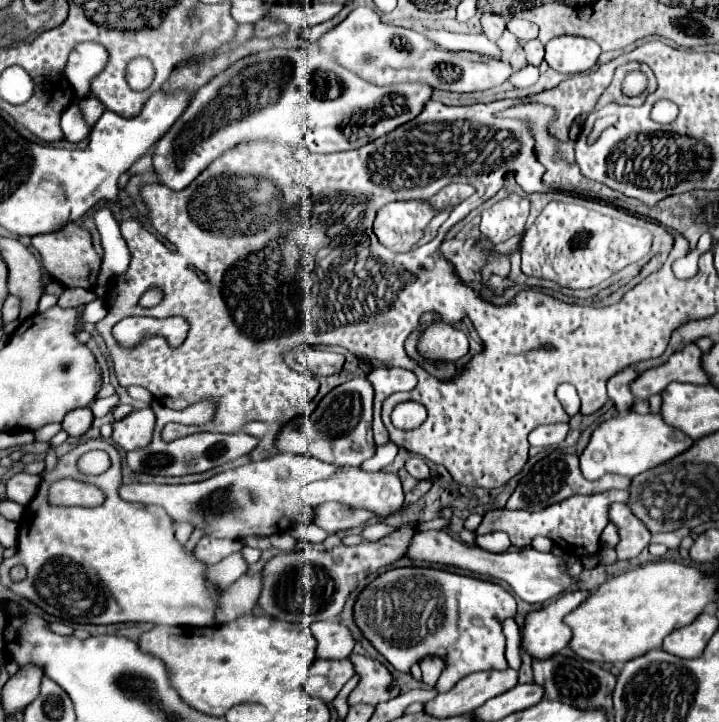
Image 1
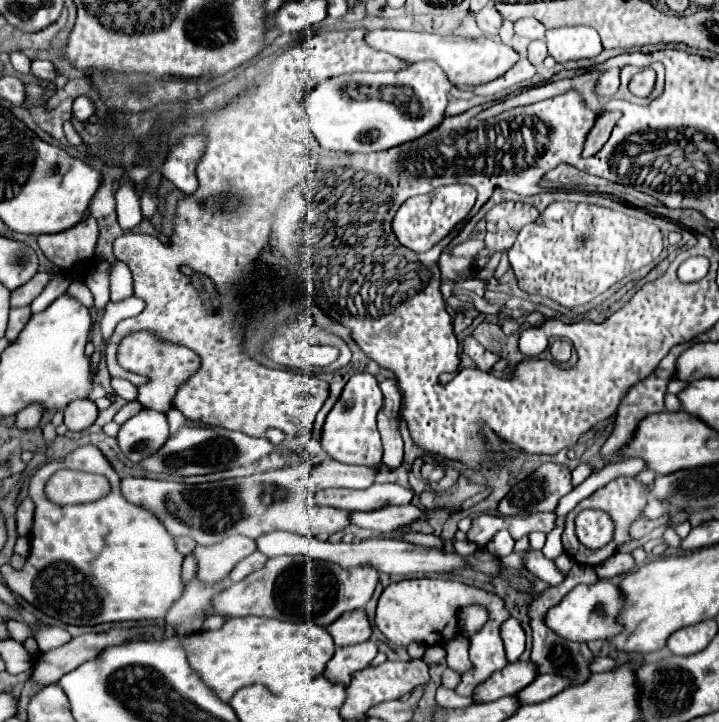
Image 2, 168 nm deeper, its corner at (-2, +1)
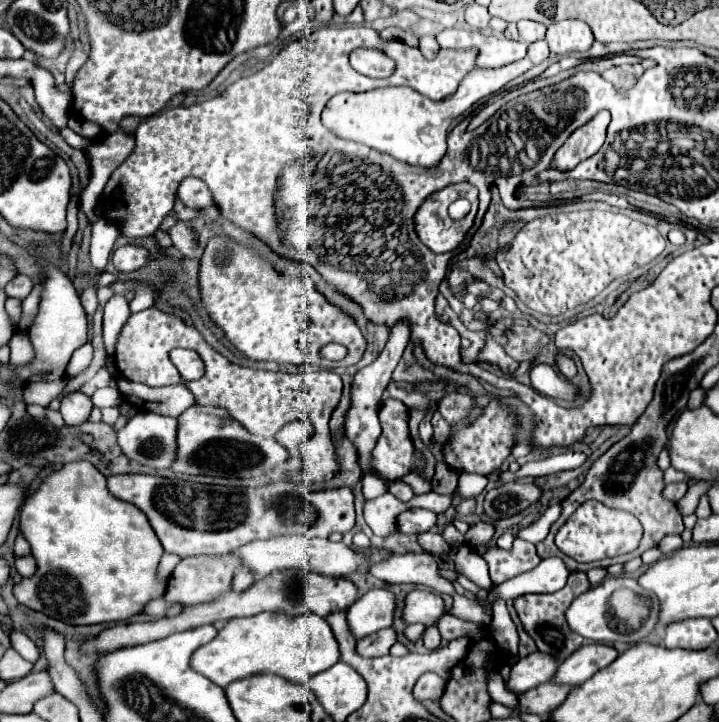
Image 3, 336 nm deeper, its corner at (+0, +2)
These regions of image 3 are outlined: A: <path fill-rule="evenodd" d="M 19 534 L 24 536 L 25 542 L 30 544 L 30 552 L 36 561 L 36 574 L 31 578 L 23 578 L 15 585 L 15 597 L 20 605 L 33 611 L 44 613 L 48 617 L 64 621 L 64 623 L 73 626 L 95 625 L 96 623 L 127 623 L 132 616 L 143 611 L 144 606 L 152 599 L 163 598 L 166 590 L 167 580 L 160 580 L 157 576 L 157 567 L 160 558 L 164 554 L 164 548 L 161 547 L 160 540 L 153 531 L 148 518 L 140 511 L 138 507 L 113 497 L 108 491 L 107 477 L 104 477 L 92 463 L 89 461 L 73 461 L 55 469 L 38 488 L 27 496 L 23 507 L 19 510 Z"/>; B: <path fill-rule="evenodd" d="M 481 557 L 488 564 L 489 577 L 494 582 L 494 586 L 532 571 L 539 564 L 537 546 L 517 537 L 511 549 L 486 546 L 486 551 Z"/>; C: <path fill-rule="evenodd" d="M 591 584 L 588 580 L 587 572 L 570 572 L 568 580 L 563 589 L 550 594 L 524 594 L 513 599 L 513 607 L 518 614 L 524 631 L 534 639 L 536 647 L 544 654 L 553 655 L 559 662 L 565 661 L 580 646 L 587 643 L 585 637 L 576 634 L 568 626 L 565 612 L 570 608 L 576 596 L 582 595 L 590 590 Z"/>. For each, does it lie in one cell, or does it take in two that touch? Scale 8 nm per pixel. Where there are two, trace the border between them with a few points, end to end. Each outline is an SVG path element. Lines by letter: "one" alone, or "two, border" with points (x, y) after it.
A: one
B: one
C: one

